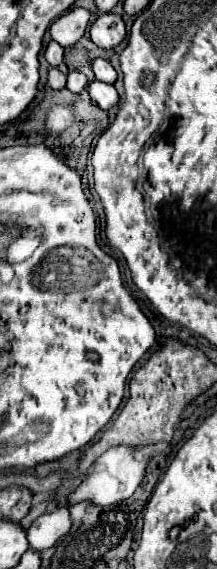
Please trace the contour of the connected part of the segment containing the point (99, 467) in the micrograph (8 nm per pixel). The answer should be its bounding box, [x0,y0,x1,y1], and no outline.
[65,446,149,508]

